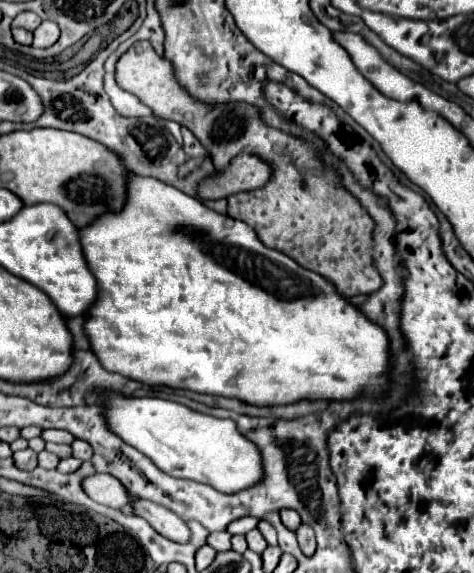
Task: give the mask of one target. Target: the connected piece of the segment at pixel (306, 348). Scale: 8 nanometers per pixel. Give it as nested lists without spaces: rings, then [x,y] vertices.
[[[129,176],[131,182],[127,184],[127,204],[125,208],[119,212],[119,214],[103,214],[99,220],[95,220],[95,224],[87,226],[81,230],[81,244],[83,244],[83,252],[85,252],[85,258],[87,258],[87,264],[91,268],[91,272],[95,274],[97,278],[97,284],[99,284],[99,298],[97,302],[91,306],[91,310],[85,314],[85,332],[91,340],[91,348],[93,352],[99,356],[101,360],[101,366],[109,372],[117,372],[117,374],[123,374],[125,378],[131,378],[131,380],[137,380],[137,382],[143,382],[143,384],[161,384],[161,386],[169,386],[169,388],[183,388],[183,390],[191,390],[191,392],[199,392],[199,394],[217,394],[217,396],[225,396],[225,398],[237,398],[245,404],[253,404],[253,406],[285,406],[285,404],[293,404],[295,400],[353,400],[353,398],[359,398],[359,396],[367,396],[367,398],[375,398],[375,396],[383,396],[383,388],[387,390],[389,386],[389,368],[391,368],[391,356],[389,356],[389,336],[387,332],[383,332],[383,328],[379,328],[379,324],[367,320],[363,316],[363,312],[351,304],[333,284],[331,280],[299,266],[295,260],[291,260],[291,256],[279,252],[279,250],[273,250],[273,248],[267,248],[263,246],[263,242],[257,238],[257,234],[253,232],[251,226],[243,224],[241,220],[233,220],[231,216],[227,214],[217,214],[215,210],[207,208],[203,202],[199,202],[197,198],[193,196],[187,196],[185,192],[157,180],[157,178],[145,178],[145,176]]]

